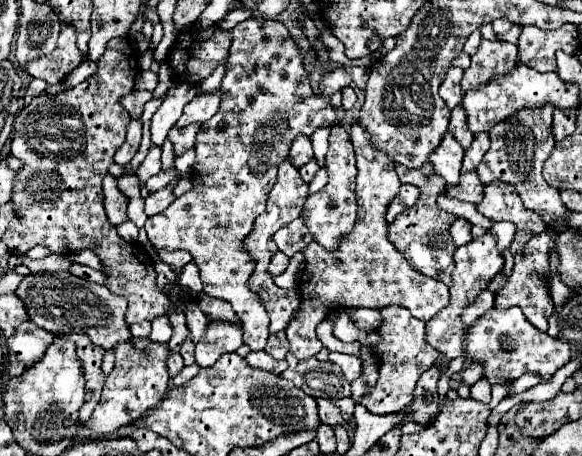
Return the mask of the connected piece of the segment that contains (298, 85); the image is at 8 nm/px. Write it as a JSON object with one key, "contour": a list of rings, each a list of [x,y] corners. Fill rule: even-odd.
{"contour":[[[251,17],[235,25],[231,35],[233,39],[227,59],[227,75],[223,77],[219,89],[223,97],[221,111],[201,125],[195,141],[197,159],[193,165],[195,175],[191,177],[193,187],[191,191],[175,199],[163,213],[149,217],[145,229],[149,235],[149,243],[155,249],[185,249],[191,253],[195,265],[199,267],[203,291],[231,303],[241,321],[245,345],[249,345],[251,351],[263,351],[269,339],[269,317],[263,303],[259,301],[259,295],[255,295],[255,291],[251,291],[247,285],[255,269],[255,261],[243,249],[243,241],[251,233],[255,217],[265,211],[269,189],[275,185],[277,165],[289,155],[291,141],[295,141],[295,137],[299,135],[311,137],[319,127],[331,127],[337,119],[337,113],[321,93],[313,91],[309,73],[303,65],[303,55],[283,23],[263,17]]]}

